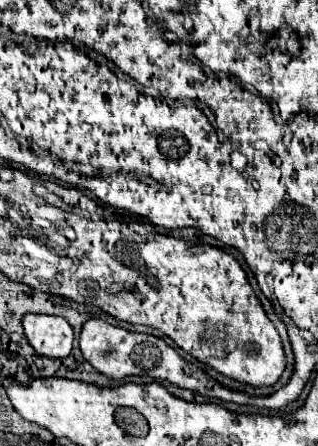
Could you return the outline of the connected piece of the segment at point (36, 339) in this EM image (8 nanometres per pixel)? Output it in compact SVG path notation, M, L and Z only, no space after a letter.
M33 315L23 317L24 334L38 354L67 357L73 347L73 327L55 315Z

